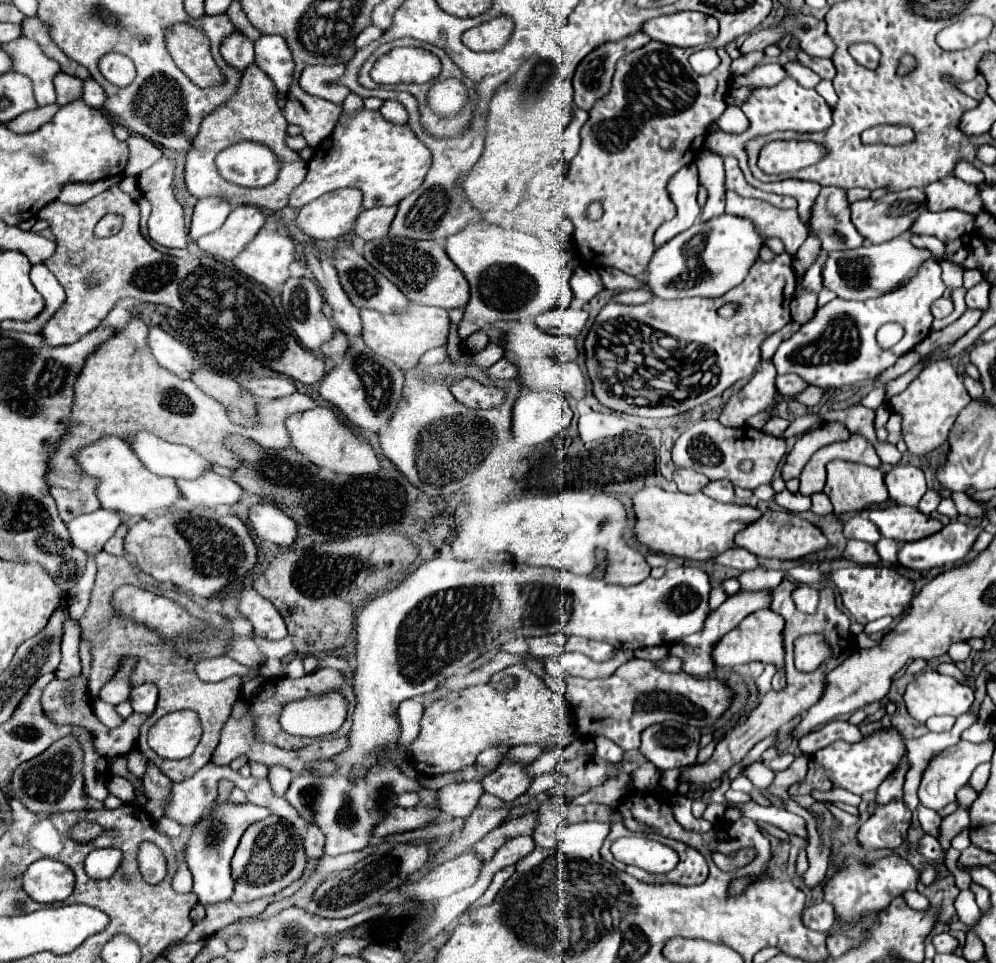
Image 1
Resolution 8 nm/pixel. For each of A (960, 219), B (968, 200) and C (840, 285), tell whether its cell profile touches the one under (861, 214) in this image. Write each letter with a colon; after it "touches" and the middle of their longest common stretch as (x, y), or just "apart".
A: touches (914, 221)
B: touches (925, 198)
C: touches (884, 241)

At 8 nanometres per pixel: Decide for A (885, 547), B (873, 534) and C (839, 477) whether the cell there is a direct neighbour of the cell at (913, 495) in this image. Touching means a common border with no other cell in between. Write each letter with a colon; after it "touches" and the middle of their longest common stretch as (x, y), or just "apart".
A: apart
B: apart
C: touches (885, 486)

